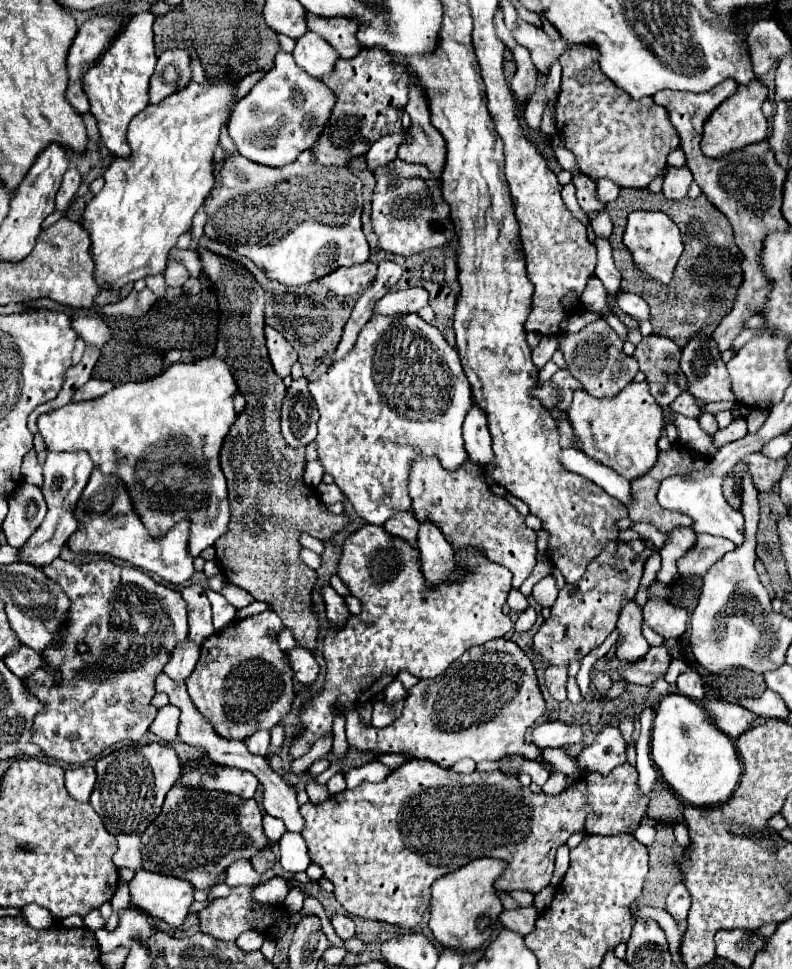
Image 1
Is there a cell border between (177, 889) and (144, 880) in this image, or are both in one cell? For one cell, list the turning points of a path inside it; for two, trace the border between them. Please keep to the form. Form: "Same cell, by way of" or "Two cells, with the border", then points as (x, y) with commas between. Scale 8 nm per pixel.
Same cell, by way of (158, 891)

